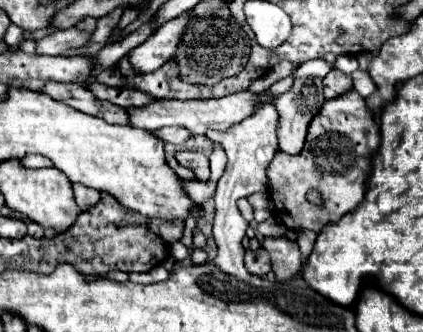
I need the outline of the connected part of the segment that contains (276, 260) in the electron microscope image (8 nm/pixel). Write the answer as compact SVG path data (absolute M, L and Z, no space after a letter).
M286 236L262 238L262 246L270 254L272 272L276 280L286 282L302 272L302 258L300 258L300 248L296 242L288 240Z

